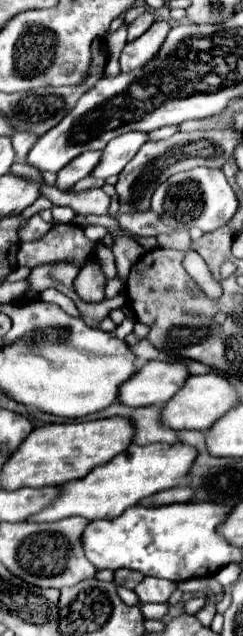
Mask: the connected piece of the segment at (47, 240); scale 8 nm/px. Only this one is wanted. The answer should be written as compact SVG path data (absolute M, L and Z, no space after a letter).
M58 225L52 231L48 231L42 239L22 243L18 251L18 265L24 263L20 267L36 267L64 259L86 263L90 253L94 251L96 251L94 241L86 239L82 227Z

